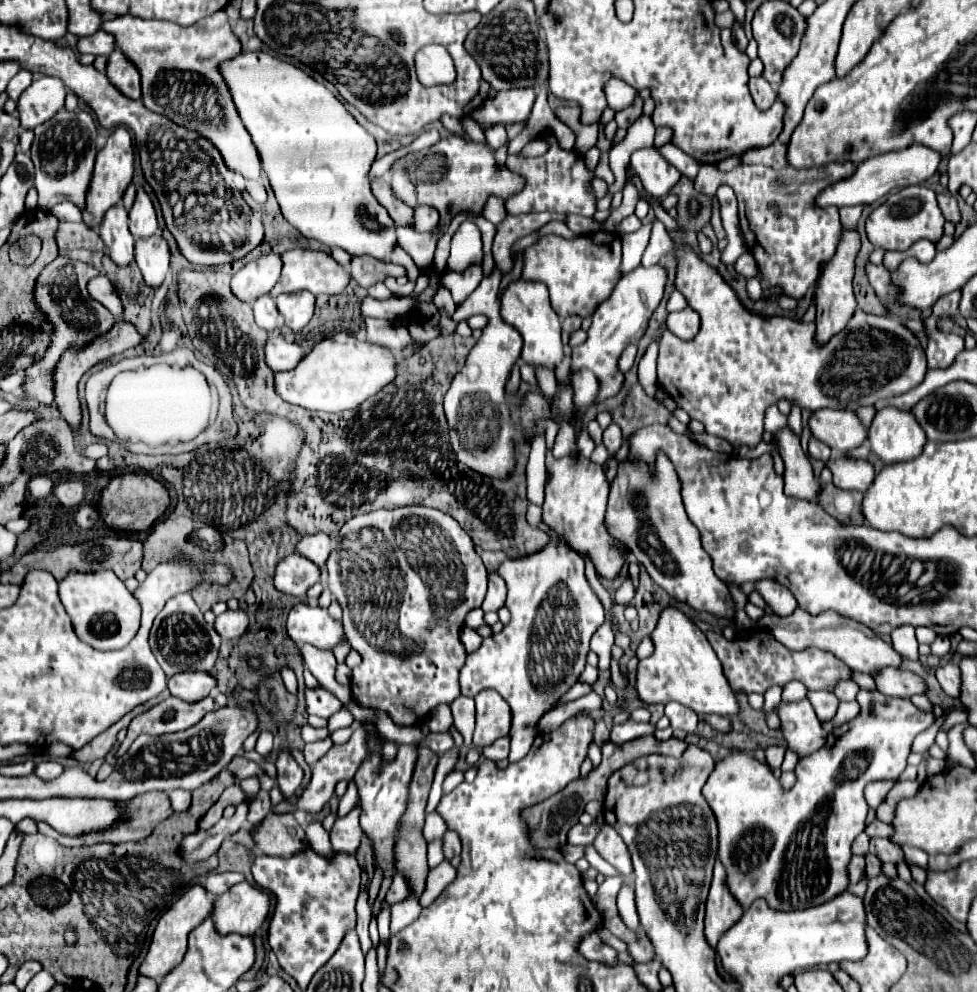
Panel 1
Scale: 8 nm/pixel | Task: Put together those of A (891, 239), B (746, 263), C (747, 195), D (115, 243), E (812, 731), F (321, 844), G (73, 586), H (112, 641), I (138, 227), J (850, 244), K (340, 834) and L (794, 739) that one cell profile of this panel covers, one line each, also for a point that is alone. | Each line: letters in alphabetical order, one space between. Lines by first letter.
A
B
C
D
E L
F
G H
I
J
K

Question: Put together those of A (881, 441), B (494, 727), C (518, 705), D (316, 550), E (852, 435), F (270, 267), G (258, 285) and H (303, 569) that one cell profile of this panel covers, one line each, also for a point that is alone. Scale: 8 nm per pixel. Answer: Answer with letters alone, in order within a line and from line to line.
A
B
C
D
E
F G
H

